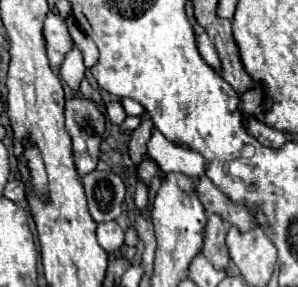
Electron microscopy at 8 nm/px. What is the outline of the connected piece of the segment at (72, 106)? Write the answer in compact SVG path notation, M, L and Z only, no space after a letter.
M78 97L66 101L66 129L72 137L74 165L80 179L96 169L96 155L92 151L100 147L104 123L106 119L94 101Z

